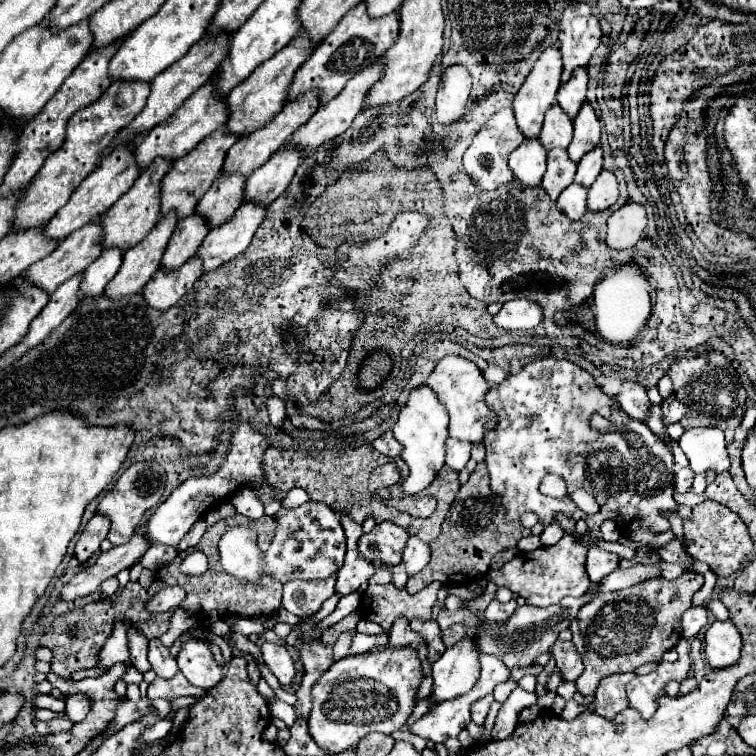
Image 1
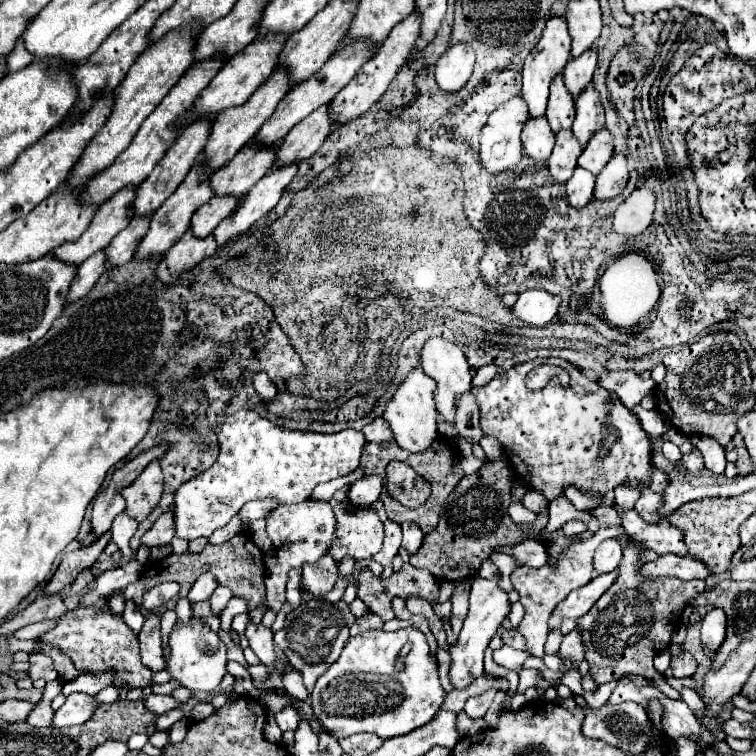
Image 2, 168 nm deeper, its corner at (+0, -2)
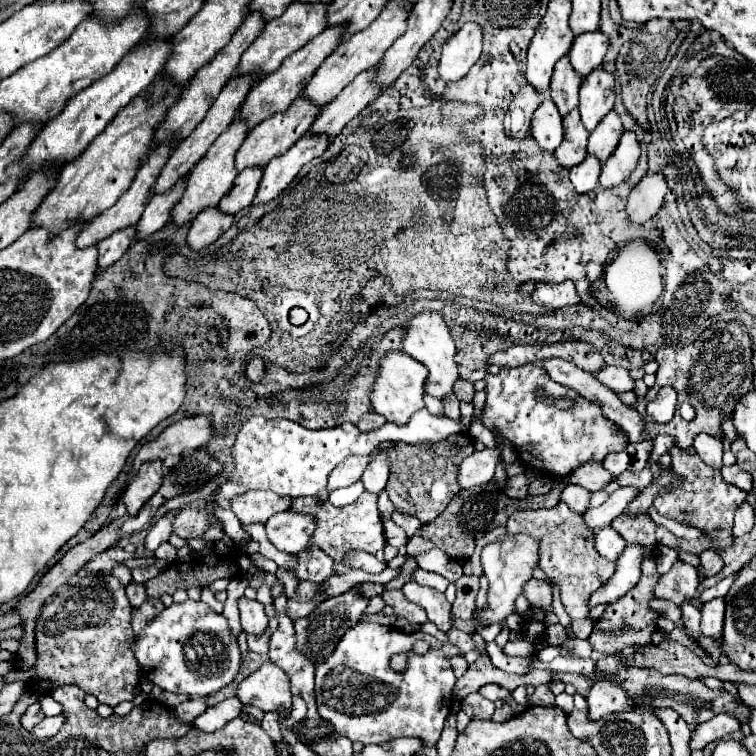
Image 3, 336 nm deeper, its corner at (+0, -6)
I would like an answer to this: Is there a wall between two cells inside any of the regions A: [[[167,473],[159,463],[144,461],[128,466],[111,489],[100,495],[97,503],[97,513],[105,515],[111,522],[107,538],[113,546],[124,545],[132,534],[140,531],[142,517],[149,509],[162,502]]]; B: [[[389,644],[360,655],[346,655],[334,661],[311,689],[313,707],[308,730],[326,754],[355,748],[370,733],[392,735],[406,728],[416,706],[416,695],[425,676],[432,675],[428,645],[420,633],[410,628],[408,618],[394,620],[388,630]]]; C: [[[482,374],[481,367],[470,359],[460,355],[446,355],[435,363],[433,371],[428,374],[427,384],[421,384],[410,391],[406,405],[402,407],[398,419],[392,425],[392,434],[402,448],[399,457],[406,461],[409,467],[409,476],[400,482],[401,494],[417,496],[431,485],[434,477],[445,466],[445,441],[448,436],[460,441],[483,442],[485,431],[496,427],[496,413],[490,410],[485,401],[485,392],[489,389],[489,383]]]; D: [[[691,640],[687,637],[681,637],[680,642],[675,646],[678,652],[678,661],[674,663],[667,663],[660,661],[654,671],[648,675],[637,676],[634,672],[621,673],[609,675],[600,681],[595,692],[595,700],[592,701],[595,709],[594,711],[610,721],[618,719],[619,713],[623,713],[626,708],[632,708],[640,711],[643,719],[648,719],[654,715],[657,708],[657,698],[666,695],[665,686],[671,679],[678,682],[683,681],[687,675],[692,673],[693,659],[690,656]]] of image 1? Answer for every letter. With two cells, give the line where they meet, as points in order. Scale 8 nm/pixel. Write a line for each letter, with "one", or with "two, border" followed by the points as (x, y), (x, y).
A: one
B: two, border (388, 644), (414, 647), (417, 650), (421, 671), (425, 675)
C: two, border (427, 383), (447, 410), (446, 428), (448, 435)
D: two, border (636, 676), (624, 687), (629, 707)

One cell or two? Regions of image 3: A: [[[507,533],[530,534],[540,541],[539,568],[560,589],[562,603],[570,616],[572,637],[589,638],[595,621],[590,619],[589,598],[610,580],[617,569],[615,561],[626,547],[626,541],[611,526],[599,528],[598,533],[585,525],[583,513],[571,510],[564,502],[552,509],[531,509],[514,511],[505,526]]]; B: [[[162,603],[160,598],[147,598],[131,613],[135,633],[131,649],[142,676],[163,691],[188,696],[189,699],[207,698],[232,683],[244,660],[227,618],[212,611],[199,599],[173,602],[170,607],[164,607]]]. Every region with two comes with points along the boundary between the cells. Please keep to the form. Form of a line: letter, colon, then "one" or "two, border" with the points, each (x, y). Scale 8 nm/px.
A: two, border (595, 535), (594, 548), (596, 551), (607, 560), (614, 562)
B: two, border (164, 607), (149, 621), (135, 634)

